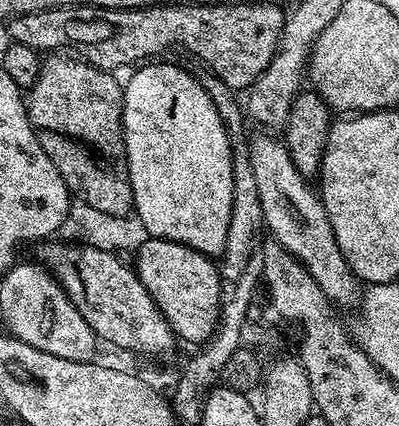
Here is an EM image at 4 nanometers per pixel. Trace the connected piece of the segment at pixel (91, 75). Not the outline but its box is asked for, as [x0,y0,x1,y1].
[26,53,123,157]

